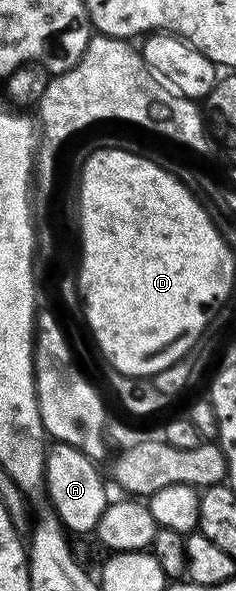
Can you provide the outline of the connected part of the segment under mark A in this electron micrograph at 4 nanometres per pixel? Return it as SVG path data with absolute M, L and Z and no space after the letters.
M54 445L45 455L44 493L49 493L52 513L70 535L92 535L97 529L100 517L111 503L111 496L105 491L105 482L97 471L98 463L84 450L74 446Z

